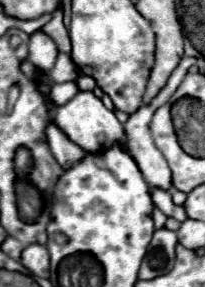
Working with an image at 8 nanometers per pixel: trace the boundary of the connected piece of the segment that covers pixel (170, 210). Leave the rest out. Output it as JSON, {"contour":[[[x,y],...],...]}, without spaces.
{"contour":[[[155,187],[155,189],[151,189],[151,199],[153,199],[153,203],[155,203],[167,217],[175,217],[177,221],[185,221],[185,219],[187,219],[185,209],[173,205],[171,193],[169,193],[169,191]]]}

